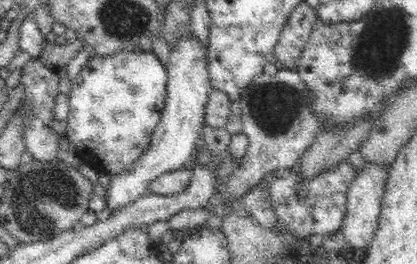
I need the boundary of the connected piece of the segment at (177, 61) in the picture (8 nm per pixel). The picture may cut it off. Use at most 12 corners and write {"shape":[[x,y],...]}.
{"shape":[[204,49],[168,59],[149,146],[102,189],[110,215],[192,160],[210,92]]}

